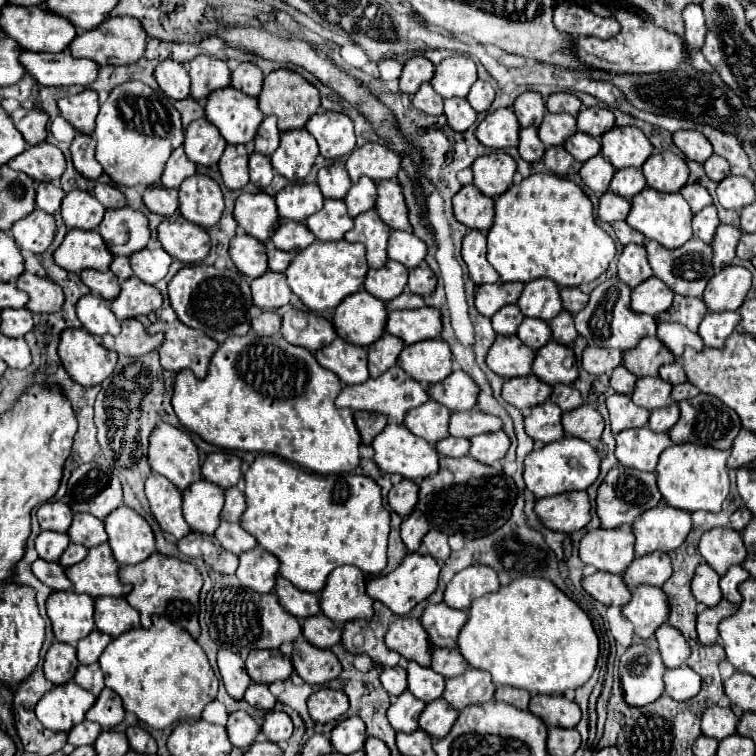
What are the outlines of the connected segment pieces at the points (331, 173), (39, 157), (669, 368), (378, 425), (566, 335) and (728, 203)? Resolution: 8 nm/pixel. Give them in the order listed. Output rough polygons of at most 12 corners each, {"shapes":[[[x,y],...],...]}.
{"shapes":[[[321,168],[317,184],[325,198],[345,198],[347,170]],[[37,144],[7,162],[35,182],[53,182],[65,170],[63,152]],[[679,362],[665,364],[659,376],[671,384],[687,380]],[[355,412],[355,424],[363,444],[385,428],[385,414]],[[561,310],[551,322],[553,340],[573,344],[573,314]],[[727,176],[717,186],[723,208],[755,202],[753,182]]]}

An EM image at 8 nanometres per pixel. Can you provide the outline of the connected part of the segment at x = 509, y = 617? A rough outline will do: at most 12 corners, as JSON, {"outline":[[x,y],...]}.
{"outline":[[551,580],[473,600],[457,648],[495,684],[563,694],[599,638]]}

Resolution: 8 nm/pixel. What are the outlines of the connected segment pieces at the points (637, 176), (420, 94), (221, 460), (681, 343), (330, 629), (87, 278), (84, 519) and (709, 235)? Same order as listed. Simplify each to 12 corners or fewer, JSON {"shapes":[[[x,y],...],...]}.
{"shapes":[[[621,168],[611,190],[627,200],[645,186],[639,168]],[[425,82],[413,96],[413,106],[425,114],[443,114],[443,98]],[[207,454],[201,474],[227,490],[241,478],[241,458]],[[659,324],[657,336],[675,356],[685,346],[705,348],[701,336],[681,324]],[[325,614],[305,620],[303,636],[317,648],[341,642],[341,626]],[[83,270],[93,294],[113,300],[119,278],[113,272]],[[75,514],[69,538],[85,548],[107,542],[103,522]],[[717,208],[693,216],[693,234],[711,244],[719,224]]]}

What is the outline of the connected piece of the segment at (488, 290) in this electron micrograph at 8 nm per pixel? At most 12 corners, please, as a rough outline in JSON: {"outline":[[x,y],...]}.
{"outline":[[521,282],[481,284],[475,308],[493,316],[501,306],[515,304]]}

